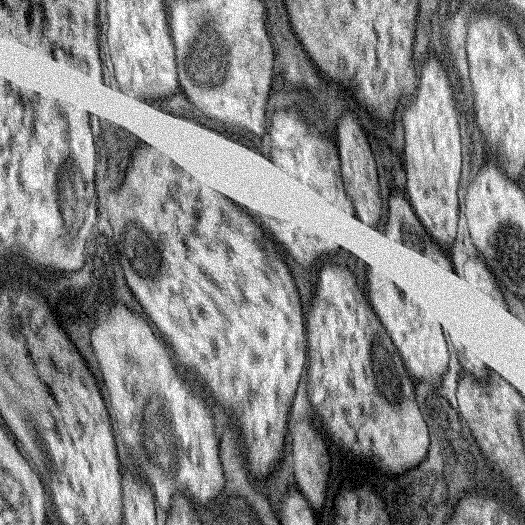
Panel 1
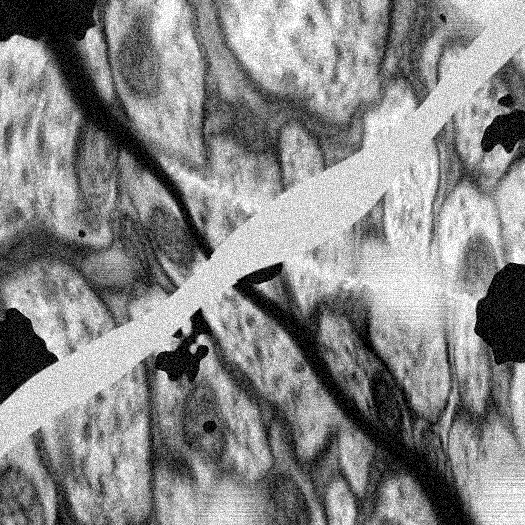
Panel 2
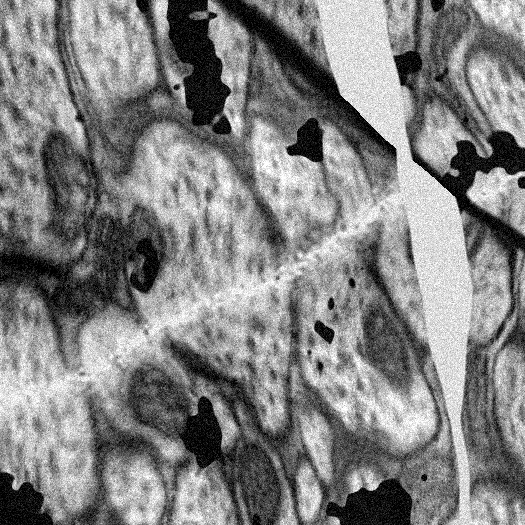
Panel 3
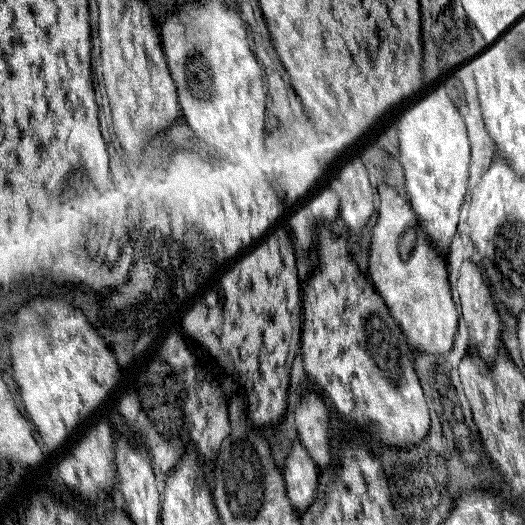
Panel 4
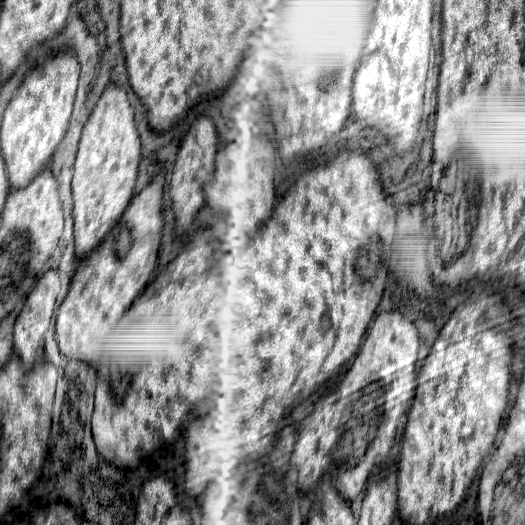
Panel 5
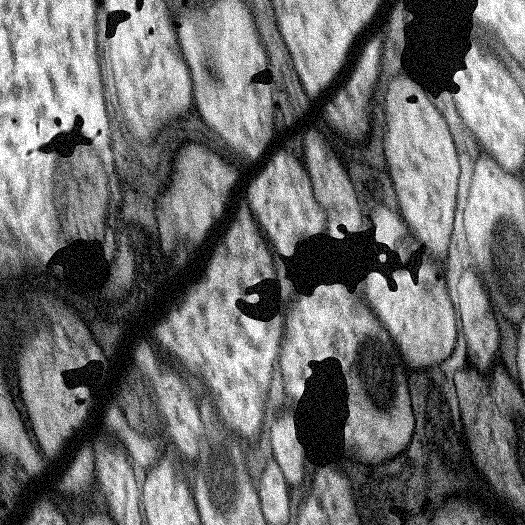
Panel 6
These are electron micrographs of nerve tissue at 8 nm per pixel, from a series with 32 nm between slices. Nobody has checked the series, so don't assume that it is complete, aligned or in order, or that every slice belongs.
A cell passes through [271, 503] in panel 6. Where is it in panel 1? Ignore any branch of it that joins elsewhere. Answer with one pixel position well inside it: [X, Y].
[300, 521]

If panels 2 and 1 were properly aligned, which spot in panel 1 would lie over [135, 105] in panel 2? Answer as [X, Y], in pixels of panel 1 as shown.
[198, 92]

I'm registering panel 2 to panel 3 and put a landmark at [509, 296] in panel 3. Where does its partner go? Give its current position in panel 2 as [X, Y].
[446, 367]

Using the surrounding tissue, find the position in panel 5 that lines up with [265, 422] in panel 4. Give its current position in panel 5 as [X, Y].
[246, 457]

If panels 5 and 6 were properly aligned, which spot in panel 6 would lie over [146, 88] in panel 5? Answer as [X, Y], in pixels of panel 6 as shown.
[361, 81]

